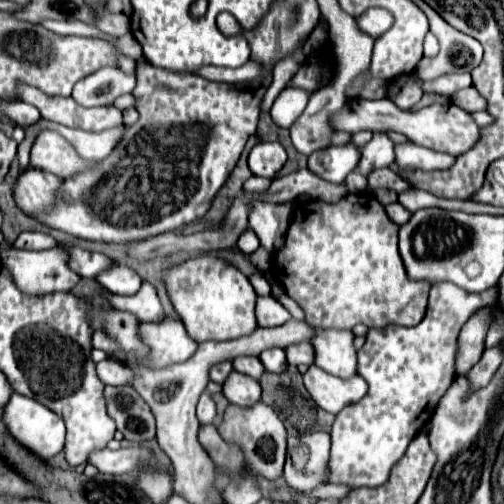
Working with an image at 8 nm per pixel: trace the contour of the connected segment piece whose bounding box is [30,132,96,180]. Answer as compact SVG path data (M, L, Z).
M44 132L32 146L30 164L64 180L76 172L82 172L82 168L92 168L96 162L82 162L64 138L60 138L56 132Z

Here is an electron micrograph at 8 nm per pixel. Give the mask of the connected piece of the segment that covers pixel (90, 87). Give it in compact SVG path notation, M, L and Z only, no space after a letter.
M106 66L76 82L72 98L80 106L104 106L122 94L130 94L136 86L136 75L126 74L117 67Z

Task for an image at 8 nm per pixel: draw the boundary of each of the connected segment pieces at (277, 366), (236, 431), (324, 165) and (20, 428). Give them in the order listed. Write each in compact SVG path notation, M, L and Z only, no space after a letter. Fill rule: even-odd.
M280 348L264 350L258 358L268 372L284 372L284 368L286 368L286 356L284 356L284 350L280 350Z
M256 402L254 406L248 406L248 408L230 404L224 412L222 424L218 426L218 432L224 440L236 442L236 444L242 446L242 450L246 454L246 462L260 476L264 476L268 480L276 480L276 478L282 476L284 458L286 458L286 428L284 428L282 420L276 416L276 412L270 406L266 406L264 402ZM260 446L274 446L274 454L262 456Z
M350 140L342 146L330 146L312 152L308 156L308 170L332 184L342 184L344 178L356 170L358 160L360 148Z
M14 394L8 402L8 406L4 408L4 426L12 434L12 438L16 442L20 442L20 446L24 446L28 452L32 452L38 460L48 462L64 448L64 436L66 436L64 420L32 398Z

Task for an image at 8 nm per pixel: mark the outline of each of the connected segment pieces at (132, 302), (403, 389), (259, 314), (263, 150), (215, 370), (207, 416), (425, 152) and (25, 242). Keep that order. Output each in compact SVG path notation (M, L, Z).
M144 282L142 288L132 296L114 296L102 286L100 286L100 293L108 294L112 306L116 306L118 310L132 312L134 316L138 316L140 322L160 322L160 320L164 320L164 310L160 306L156 290L148 282Z
M452 282L432 284L428 310L424 320L418 326L386 326L386 328L368 328L366 342L358 350L358 366L356 372L368 382L368 394L356 402L348 404L344 410L336 414L336 420L330 430L332 450L326 464L326 484L346 484L348 488L360 486L382 486L388 480L390 468L406 454L410 440L418 434L422 424L430 422L432 412L444 392L456 378L456 352L458 352L458 334L460 328L468 322L468 318L498 300L498 288L490 288L480 294L470 294L458 288Z
M260 296L256 300L256 322L258 326L280 326L284 322L288 322L292 316L290 312L278 304L276 298L272 296Z
M258 142L248 156L248 166L252 174L264 178L274 178L276 172L284 166L284 162L286 150L278 142Z
M224 360L222 364L214 364L210 368L210 380L216 382L216 384L224 384L224 380L228 378L228 374L232 372L232 362Z
M204 392L198 402L198 420L200 420L200 424L212 424L214 418L216 418L216 404L210 398L210 394Z
M398 144L396 146L396 164L400 168L420 168L420 170L438 170L452 166L454 156L440 154L428 148L420 148L418 144Z
M22 232L16 242L12 244L14 248L24 248L24 250L48 250L54 248L58 242L42 232Z

